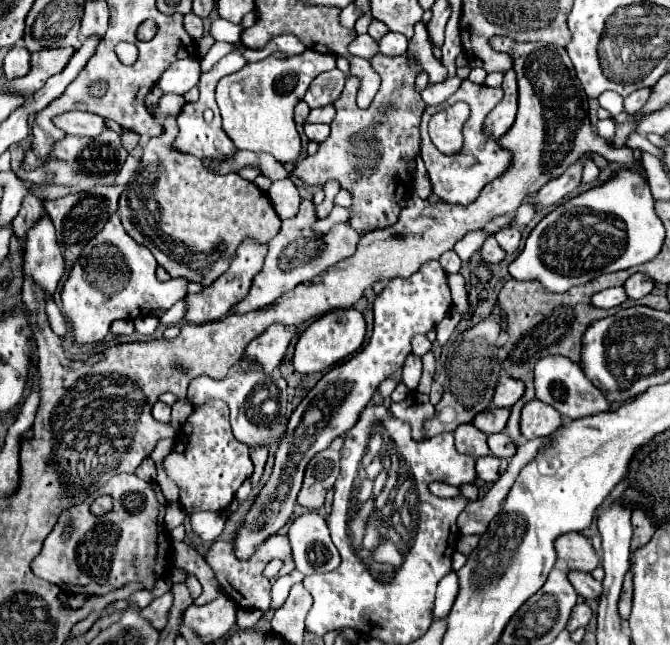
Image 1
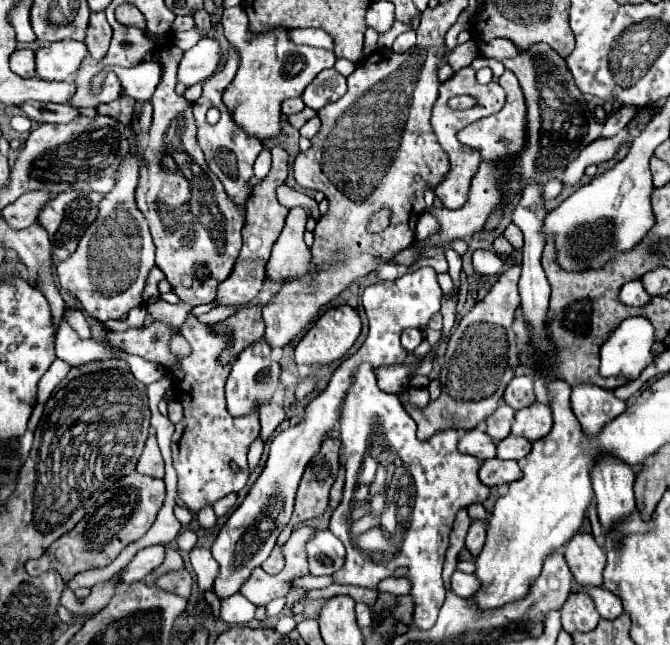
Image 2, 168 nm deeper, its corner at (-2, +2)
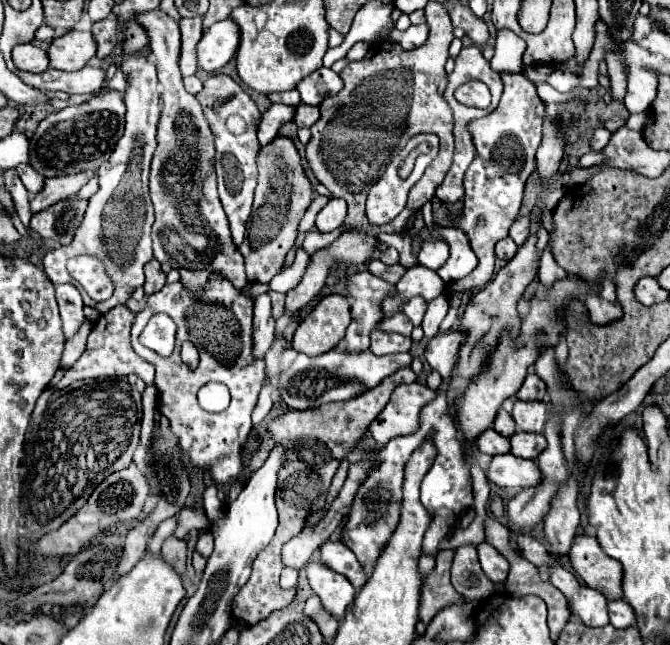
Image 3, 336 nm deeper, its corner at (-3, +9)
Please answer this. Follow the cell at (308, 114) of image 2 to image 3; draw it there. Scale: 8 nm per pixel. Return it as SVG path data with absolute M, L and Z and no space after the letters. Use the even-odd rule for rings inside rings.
M271 104L271 108L263 114L261 124L259 124L259 132L257 132L259 144L265 146L267 142L271 142L271 140L277 136L279 128L295 118L295 110L297 110L297 108L293 108L293 106Z

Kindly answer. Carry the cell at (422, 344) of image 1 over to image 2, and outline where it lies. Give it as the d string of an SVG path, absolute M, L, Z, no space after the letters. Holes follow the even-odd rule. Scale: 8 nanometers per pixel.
M418 329L402 331L402 347L406 347L408 353L412 353L420 343L422 343L422 333Z

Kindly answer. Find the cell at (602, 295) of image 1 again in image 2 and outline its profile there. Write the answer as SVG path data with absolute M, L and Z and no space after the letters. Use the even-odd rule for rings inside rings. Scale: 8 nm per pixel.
M630 281L622 287L620 291L620 301L630 305L630 307L644 307L646 303L652 301L652 295L646 293L642 281Z

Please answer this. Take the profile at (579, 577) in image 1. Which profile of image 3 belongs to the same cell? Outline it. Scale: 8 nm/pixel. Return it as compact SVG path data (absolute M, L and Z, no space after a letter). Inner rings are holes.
M623 598L621 600L609 600L607 610L609 610L609 620L615 628L627 628L635 622L635 612Z

